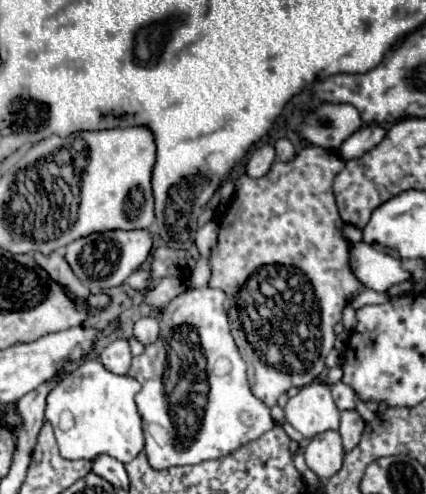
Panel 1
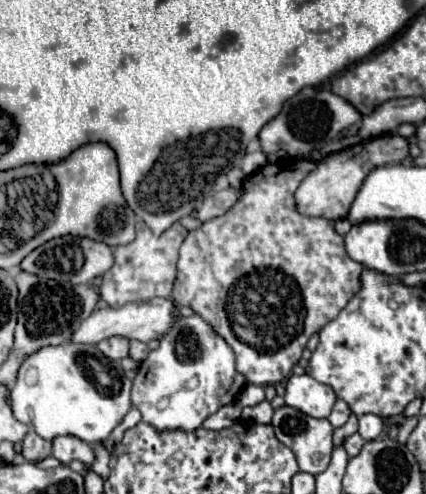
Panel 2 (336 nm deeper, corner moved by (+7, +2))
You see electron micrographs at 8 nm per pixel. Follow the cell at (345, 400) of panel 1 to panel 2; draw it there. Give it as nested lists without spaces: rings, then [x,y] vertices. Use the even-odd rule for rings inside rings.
[[[337,400],[327,420],[331,422],[331,426],[333,426],[333,428],[339,428],[339,426],[343,426],[343,424],[347,422],[347,418],[349,418],[349,414],[351,414],[351,410],[349,410],[349,406],[347,406],[347,404],[343,402],[343,400]]]

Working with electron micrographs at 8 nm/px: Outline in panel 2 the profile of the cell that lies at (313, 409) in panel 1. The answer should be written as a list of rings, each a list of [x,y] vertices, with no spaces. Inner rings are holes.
[[[309,374],[289,376],[285,386],[285,404],[311,416],[311,418],[327,418],[337,396],[331,386],[317,382]]]

